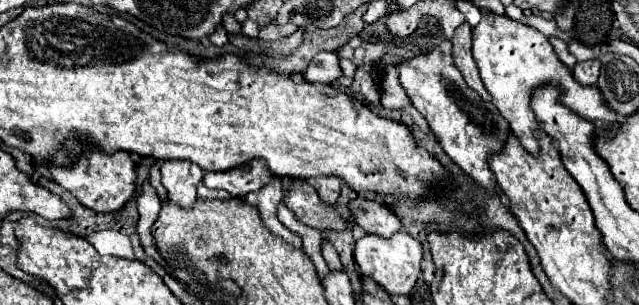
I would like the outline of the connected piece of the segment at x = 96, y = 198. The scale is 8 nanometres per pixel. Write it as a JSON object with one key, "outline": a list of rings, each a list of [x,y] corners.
{"outline":[[[86,148],[82,158],[72,168],[58,168],[54,164],[48,166],[54,180],[66,188],[82,206],[94,212],[118,212],[126,206],[126,202],[134,196],[136,190],[136,162],[128,152],[116,154],[100,154],[98,150]]]}

